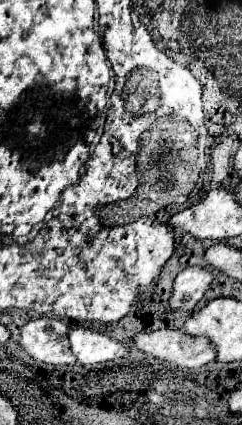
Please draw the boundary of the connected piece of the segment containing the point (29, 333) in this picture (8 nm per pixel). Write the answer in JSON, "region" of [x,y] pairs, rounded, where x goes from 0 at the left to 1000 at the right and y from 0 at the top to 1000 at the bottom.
{"region":[[[165,746],[116,755],[91,769],[83,812],[149,849],[207,854],[207,859],[306,859],[314,840],[289,821],[289,802],[273,802],[281,779],[289,765],[273,755]]]}

